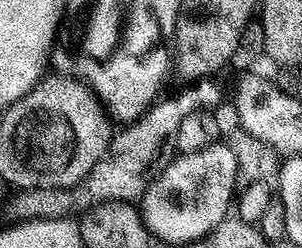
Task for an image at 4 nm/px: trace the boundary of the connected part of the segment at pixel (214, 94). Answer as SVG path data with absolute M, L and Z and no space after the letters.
M203 78L191 83L191 88L178 92L175 96L159 99L151 104L150 109L143 116L139 116L122 133L115 135L110 141L106 155L102 156L96 166L78 184L71 188L31 188L22 190L18 195L19 217L27 220L65 220L85 214L90 209L100 206L104 202L141 201L142 196L150 189L167 164L174 159L176 149L176 134L184 122L184 118L210 110L213 104L222 100L222 92L214 85L215 81Z

